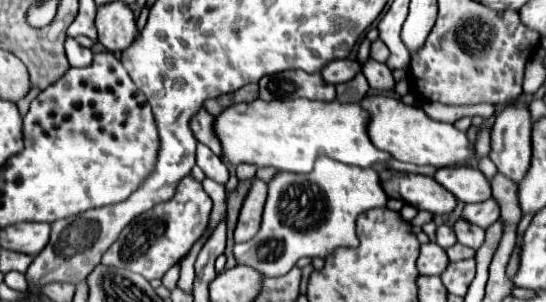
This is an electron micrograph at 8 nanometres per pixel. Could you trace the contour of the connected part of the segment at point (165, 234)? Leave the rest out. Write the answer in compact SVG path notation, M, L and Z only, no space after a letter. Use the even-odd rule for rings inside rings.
M191 175L179 181L175 195L165 201L155 205L153 209L137 215L117 237L117 241L105 251L103 263L113 265L113 267L123 267L133 273L143 275L147 281L151 279L161 279L169 267L179 263L193 243L203 235L209 223L213 203L209 195L203 191L201 183L197 183Z

